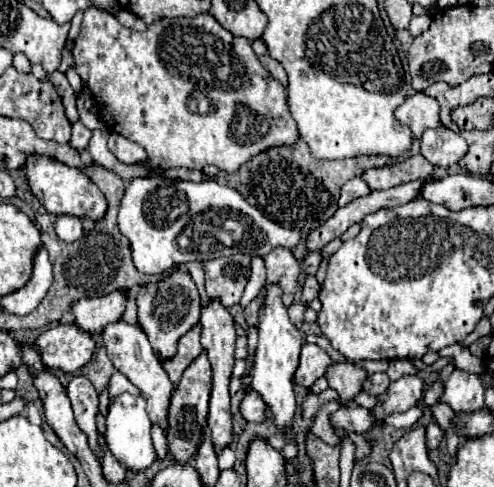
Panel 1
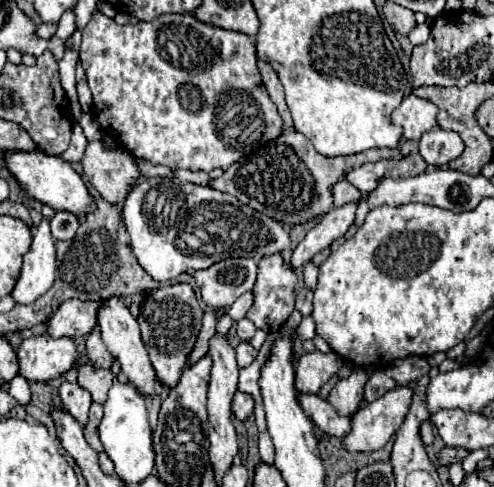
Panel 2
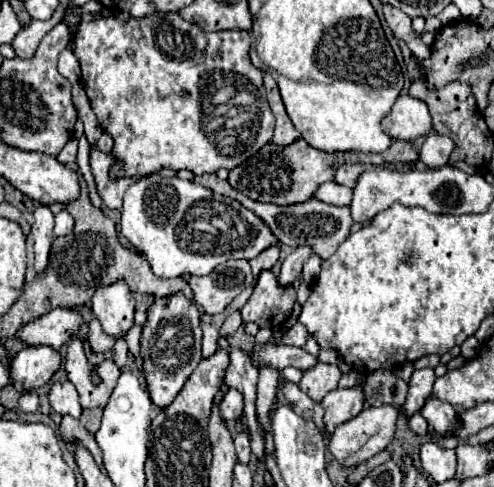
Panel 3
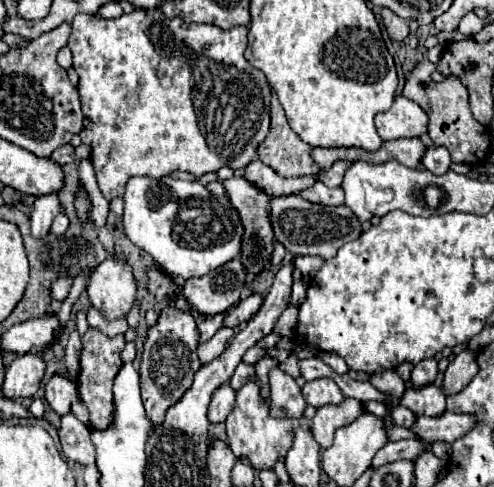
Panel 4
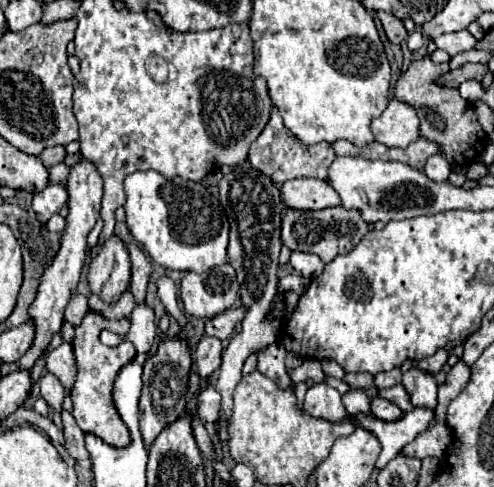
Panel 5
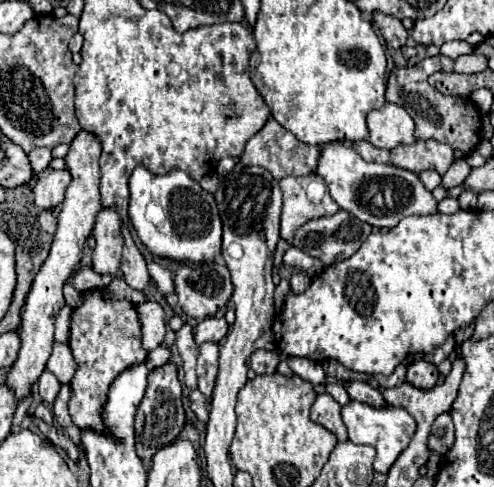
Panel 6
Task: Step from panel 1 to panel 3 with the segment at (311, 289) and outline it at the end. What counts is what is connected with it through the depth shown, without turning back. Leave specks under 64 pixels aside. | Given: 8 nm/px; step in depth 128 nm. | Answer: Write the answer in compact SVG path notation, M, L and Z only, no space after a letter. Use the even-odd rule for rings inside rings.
M312 254L312 256L306 260L304 270L302 270L302 278L304 278L306 284L312 284L312 282L318 278L318 274L320 274L320 266L322 266L322 258L316 256L316 254Z

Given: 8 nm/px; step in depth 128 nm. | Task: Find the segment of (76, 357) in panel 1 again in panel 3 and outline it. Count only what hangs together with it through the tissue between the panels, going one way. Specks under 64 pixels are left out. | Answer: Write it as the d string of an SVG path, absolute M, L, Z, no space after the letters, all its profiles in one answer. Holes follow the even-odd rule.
M26 346L10 366L12 386L24 394L44 386L60 368L60 354L48 346Z

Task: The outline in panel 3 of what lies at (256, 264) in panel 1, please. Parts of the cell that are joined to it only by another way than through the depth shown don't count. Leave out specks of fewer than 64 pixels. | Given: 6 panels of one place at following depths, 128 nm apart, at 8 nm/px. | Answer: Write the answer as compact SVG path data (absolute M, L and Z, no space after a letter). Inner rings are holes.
M234 312L232 316L228 316L220 328L220 338L230 338L238 328L240 328L242 320L240 320L240 312Z

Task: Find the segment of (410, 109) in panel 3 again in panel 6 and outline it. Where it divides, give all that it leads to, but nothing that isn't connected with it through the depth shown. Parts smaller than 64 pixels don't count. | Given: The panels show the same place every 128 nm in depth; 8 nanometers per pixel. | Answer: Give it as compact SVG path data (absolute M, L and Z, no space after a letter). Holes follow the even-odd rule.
M386 102L382 110L368 114L368 142L376 148L392 150L398 144L414 144L414 122L408 112L396 104Z

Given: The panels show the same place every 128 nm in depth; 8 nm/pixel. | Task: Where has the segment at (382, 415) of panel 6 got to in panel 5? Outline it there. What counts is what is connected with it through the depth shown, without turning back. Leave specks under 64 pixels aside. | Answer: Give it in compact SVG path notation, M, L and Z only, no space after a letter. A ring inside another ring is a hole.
M416 408L412 412L404 412L402 418L394 422L386 422L376 418L374 414L356 414L356 428L364 428L372 432L378 442L382 444L382 454L376 460L376 468L384 468L396 454L402 452L402 448L412 442L420 432L424 432L434 418L432 410Z

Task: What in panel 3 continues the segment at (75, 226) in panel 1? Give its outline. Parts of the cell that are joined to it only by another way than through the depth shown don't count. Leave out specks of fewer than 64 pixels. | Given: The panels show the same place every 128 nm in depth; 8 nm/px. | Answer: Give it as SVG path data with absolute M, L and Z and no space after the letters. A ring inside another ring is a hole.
M62 210L60 214L56 214L54 236L66 236L68 232L72 232L72 228L74 228L74 220L72 220L72 216L66 210Z

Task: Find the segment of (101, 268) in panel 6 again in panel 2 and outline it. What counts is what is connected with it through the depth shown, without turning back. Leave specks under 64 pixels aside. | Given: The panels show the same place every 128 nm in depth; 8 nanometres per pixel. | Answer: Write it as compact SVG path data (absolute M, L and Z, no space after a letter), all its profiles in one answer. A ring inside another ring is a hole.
M110 296L108 300L104 300L98 308L98 326L102 330L102 340L108 348L108 352L114 356L114 360L120 362L122 372L128 376L128 380L142 392L142 394L162 394L162 386L156 380L154 368L148 360L148 352L140 340L140 330L138 330L138 322L136 318L130 314L128 306L124 304L124 300L120 296Z

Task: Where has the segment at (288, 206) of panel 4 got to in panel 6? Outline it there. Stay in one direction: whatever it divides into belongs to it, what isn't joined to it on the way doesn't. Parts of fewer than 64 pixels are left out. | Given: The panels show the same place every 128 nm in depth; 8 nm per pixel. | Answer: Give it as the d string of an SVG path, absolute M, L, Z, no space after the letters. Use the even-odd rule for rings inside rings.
M340 210L332 216L324 216L324 218L316 218L316 220L310 220L306 222L294 236L294 246L302 252L308 252L310 256L322 260L326 266L334 264L334 262L340 262L340 260L348 260L352 254L358 252L360 244L368 238L368 234L372 232L372 226L370 224L364 224L360 220L356 220L354 216L350 216L348 212Z

